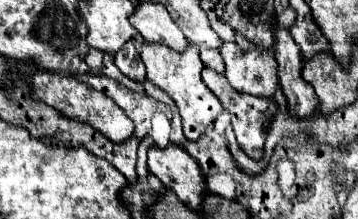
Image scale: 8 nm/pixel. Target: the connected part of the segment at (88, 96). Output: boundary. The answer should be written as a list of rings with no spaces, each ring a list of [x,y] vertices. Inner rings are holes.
[[[28,66],[28,72],[32,74],[32,88],[34,88],[32,96],[34,98],[44,100],[46,104],[66,112],[66,116],[70,116],[70,118],[78,118],[82,122],[88,122],[98,132],[108,136],[112,142],[124,142],[126,138],[132,136],[132,132],[134,132],[132,120],[104,94],[100,94],[96,90],[90,90],[90,86],[86,86],[84,82],[78,82],[70,76],[54,74],[52,70],[38,70],[36,66]]]

